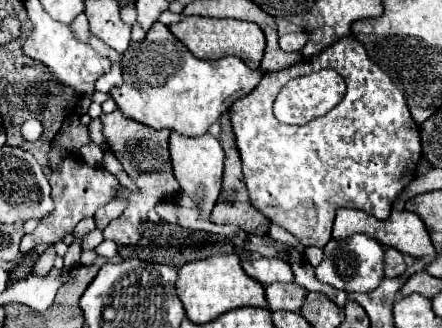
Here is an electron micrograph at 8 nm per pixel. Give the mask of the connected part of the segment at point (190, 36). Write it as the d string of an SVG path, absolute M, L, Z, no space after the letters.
M184 17L170 25L170 31L192 51L198 59L222 59L226 55L240 57L250 69L258 69L264 55L264 33L256 23L238 19L214 19L214 17Z

